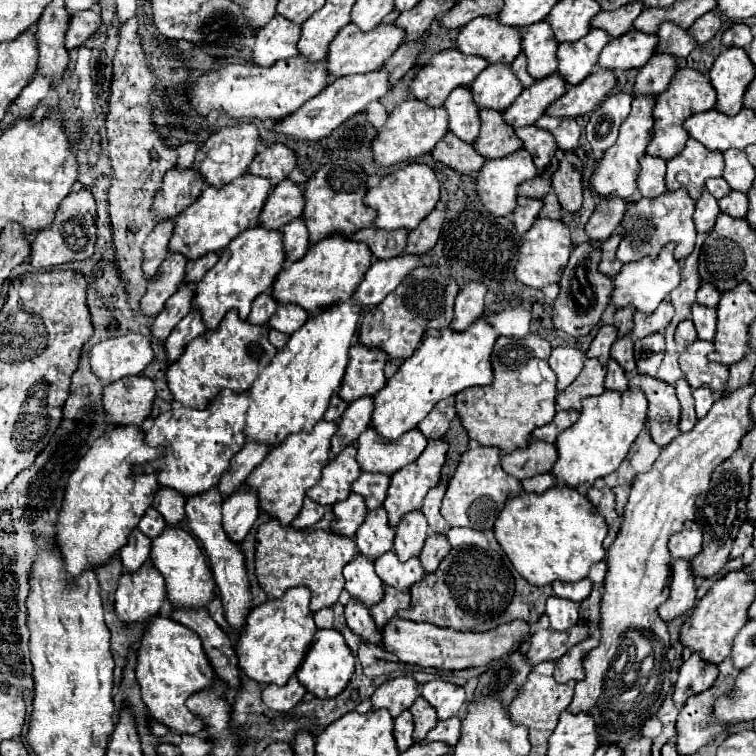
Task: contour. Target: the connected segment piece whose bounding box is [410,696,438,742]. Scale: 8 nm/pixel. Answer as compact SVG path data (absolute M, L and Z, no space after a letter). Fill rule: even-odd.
M418 696L414 700L414 704L410 706L410 712L414 716L414 742L422 742L426 738L426 732L430 728L434 728L434 724L438 722L438 718L434 716L434 710L430 708L430 704L426 704L426 700L422 696Z

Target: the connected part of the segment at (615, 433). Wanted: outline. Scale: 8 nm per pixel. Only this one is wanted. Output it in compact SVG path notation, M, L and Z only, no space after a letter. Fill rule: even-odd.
M616 360L608 362L608 374L604 382L606 390L602 396L586 398L582 400L582 412L580 420L572 424L568 430L560 432L556 438L556 452L558 460L552 466L552 474L556 478L558 486L566 488L580 488L584 484L594 484L596 478L602 478L622 464L626 458L632 442L640 434L646 422L646 398L638 390L628 390L628 380L624 370L616 364Z

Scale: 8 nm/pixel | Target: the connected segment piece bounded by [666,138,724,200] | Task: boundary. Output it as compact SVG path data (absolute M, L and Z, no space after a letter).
M698 140L686 142L684 150L666 162L666 186L668 190L686 188L692 200L698 200L702 194L704 182L708 178L722 176L724 158L722 152L710 152L708 148L702 148Z

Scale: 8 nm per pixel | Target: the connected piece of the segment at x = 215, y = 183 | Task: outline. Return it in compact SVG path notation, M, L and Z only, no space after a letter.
M238 122L234 128L220 128L216 134L212 134L202 148L198 150L192 168L200 172L202 180L212 186L212 188L222 188L224 184L230 184L238 176L242 176L256 156L256 146L258 146L258 130L254 124L248 122Z

